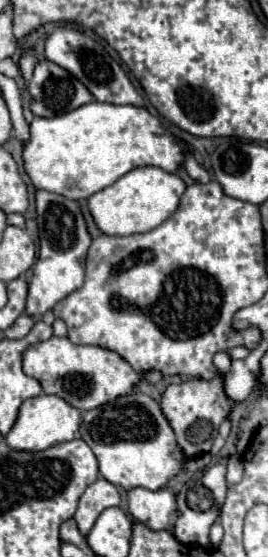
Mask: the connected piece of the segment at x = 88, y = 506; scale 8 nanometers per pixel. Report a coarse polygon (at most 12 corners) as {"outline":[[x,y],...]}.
{"outline":[[101,477],[79,497],[75,521],[87,537],[103,509],[121,503],[119,489]]}

